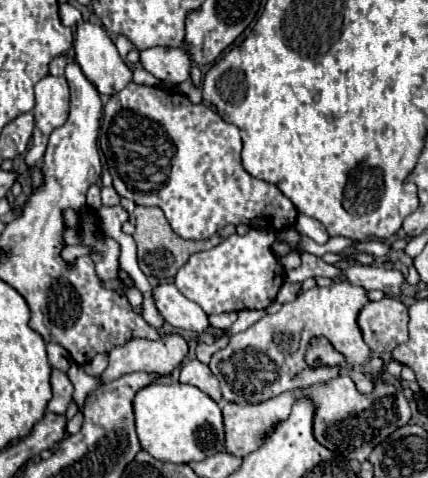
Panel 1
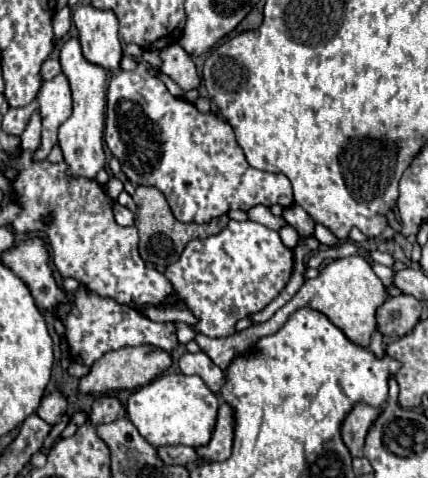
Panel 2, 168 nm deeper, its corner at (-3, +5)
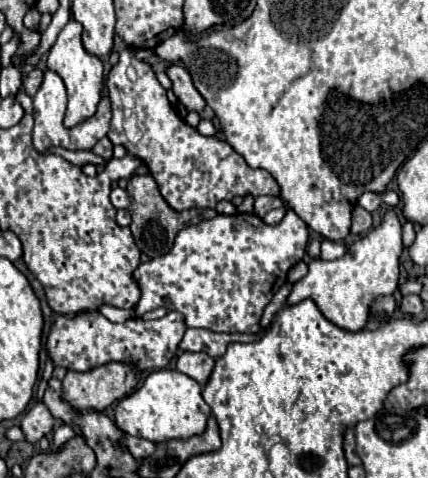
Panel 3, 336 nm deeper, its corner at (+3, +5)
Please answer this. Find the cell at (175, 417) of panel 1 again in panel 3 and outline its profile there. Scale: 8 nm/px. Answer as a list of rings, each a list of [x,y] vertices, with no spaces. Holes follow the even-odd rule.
[[[171,369],[151,373],[141,387],[123,397],[115,407],[115,423],[119,429],[123,429],[127,435],[149,439],[153,443],[201,435],[201,431],[207,427],[209,415],[211,409],[201,397],[201,385],[195,379]]]

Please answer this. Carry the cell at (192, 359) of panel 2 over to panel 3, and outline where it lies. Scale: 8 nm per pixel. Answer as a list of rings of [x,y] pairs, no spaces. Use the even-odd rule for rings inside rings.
[[[183,353],[177,359],[177,371],[195,379],[201,387],[205,387],[205,383],[209,381],[213,365],[215,365],[215,361],[205,353]]]

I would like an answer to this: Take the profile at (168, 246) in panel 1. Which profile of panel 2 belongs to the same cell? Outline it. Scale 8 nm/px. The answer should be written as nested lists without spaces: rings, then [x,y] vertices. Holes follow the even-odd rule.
[[[139,185],[135,195],[133,195],[135,203],[137,203],[137,211],[135,211],[135,227],[139,229],[139,253],[143,257],[143,261],[147,263],[153,263],[155,269],[163,271],[167,265],[175,263],[175,259],[179,259],[183,247],[191,241],[191,239],[197,239],[197,237],[203,237],[203,235],[213,235],[213,233],[219,233],[219,223],[217,219],[213,219],[211,223],[181,223],[173,217],[171,209],[169,209],[169,203],[165,199],[165,195],[157,189],[157,187],[145,187],[145,185]]]

